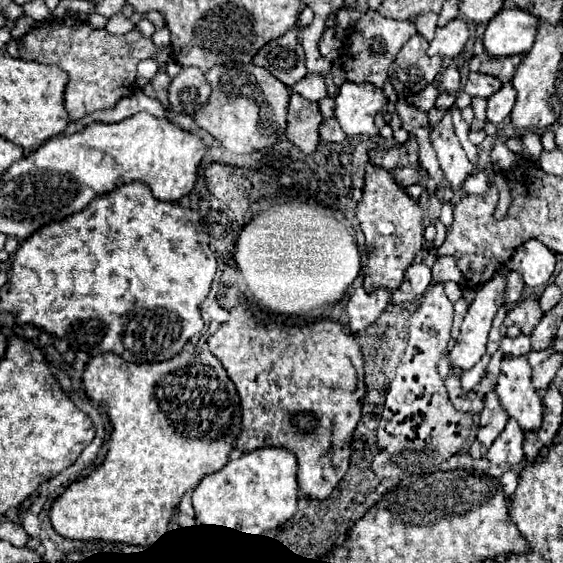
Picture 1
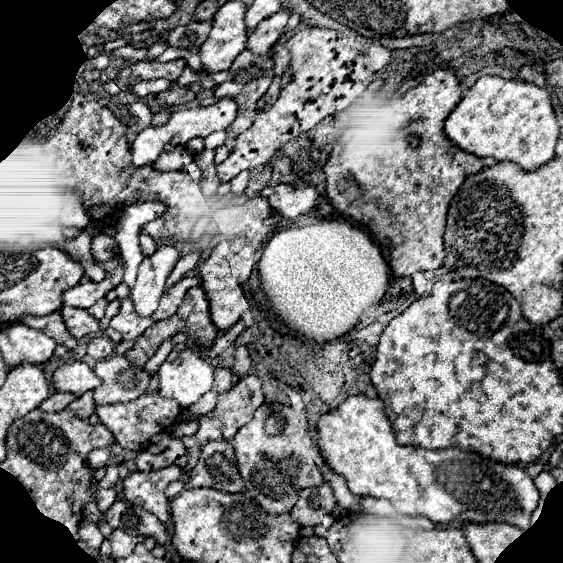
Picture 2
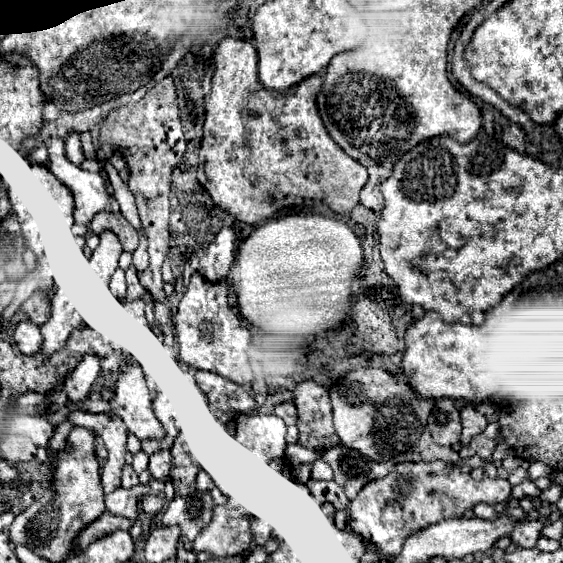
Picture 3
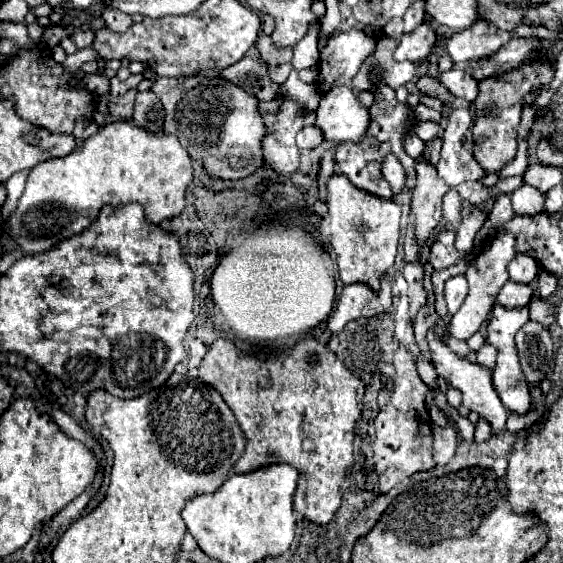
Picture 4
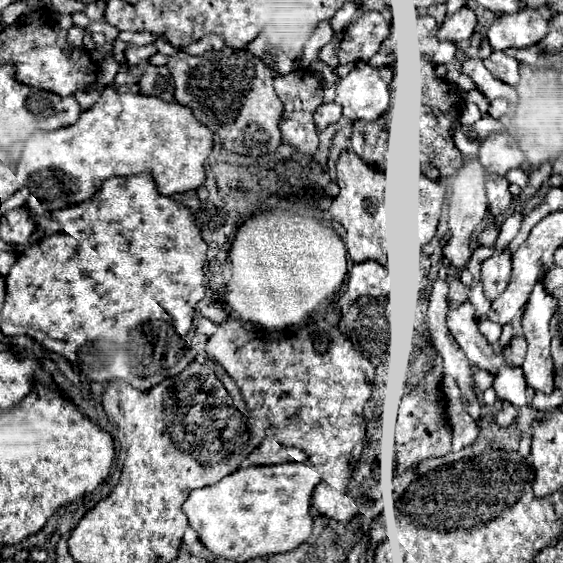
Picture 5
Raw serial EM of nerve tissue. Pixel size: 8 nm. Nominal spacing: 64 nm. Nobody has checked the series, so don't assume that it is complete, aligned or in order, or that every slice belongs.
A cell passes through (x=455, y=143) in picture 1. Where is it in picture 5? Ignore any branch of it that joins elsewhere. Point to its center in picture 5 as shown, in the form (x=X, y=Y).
(x=469, y=204)

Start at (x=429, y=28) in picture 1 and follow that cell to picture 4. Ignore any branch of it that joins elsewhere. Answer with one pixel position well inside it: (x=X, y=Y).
(x=394, y=29)

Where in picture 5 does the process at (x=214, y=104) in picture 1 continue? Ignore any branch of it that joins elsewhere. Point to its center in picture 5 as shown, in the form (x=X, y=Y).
(x=232, y=92)

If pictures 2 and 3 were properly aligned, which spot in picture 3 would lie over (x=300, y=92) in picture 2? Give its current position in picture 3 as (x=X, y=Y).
(x=142, y=173)

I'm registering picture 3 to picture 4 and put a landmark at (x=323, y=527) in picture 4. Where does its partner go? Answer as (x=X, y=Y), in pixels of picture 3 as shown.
(x=224, y=33)

